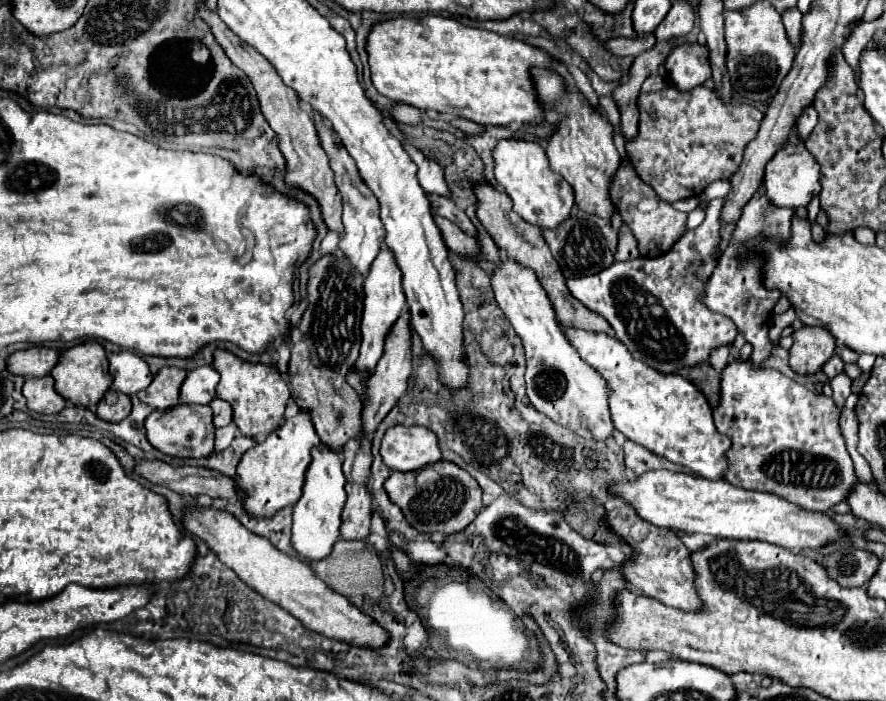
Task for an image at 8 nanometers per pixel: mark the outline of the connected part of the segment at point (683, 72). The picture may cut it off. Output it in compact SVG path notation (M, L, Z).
M681 44L665 60L665 68L671 76L671 82L681 90L691 90L701 86L711 78L709 50L701 44Z

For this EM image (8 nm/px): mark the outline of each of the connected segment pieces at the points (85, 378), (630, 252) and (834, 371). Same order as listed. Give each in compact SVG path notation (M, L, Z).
M83 342L69 350L65 350L57 362L57 366L51 370L51 376L55 378L55 390L65 398L71 400L77 406L97 406L97 402L105 396L105 392L111 386L111 374L109 374L109 362L105 348L99 342Z
M621 224L621 228L619 228L619 244L617 244L615 258L617 260L631 260L635 256L639 256L639 252L637 252L637 240L631 234L631 230L625 224Z
M831 356L825 364L823 364L823 368L821 368L829 378L833 378L833 376L837 376L841 370L843 370L843 360L839 358L839 356Z

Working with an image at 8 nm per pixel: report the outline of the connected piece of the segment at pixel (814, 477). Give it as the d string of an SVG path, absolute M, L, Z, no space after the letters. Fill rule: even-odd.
M729 362L721 374L721 404L713 410L717 430L733 442L727 454L731 468L725 472L725 480L747 490L775 492L793 504L819 512L847 500L857 484L857 474L841 434L841 412L833 398L815 394L777 370L751 368L747 362Z

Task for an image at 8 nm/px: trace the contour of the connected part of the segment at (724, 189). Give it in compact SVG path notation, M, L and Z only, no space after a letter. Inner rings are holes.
M729 179L725 180L716 180L712 184L710 184L699 196L697 199L699 202L703 201L703 197L705 201L710 202L715 198L724 198L731 191L731 183Z

